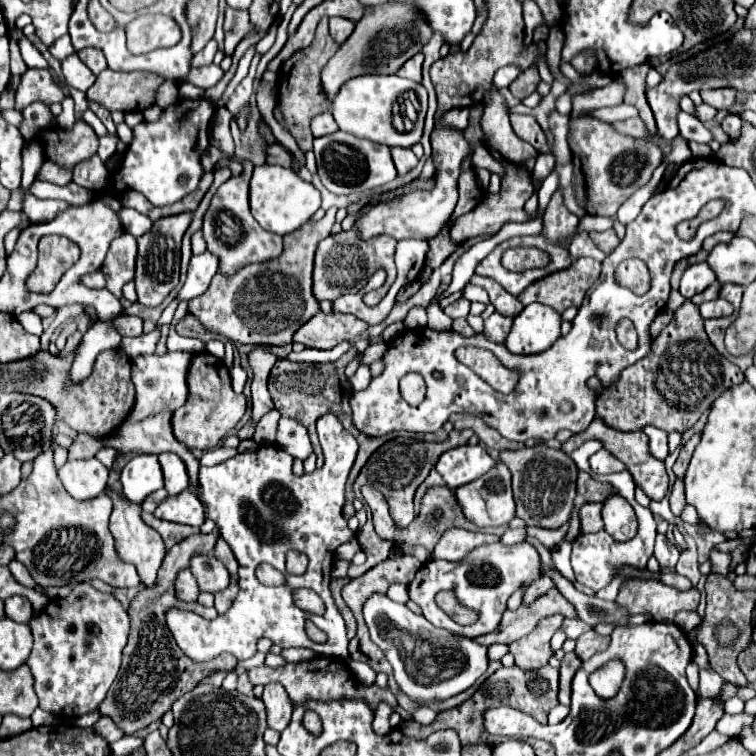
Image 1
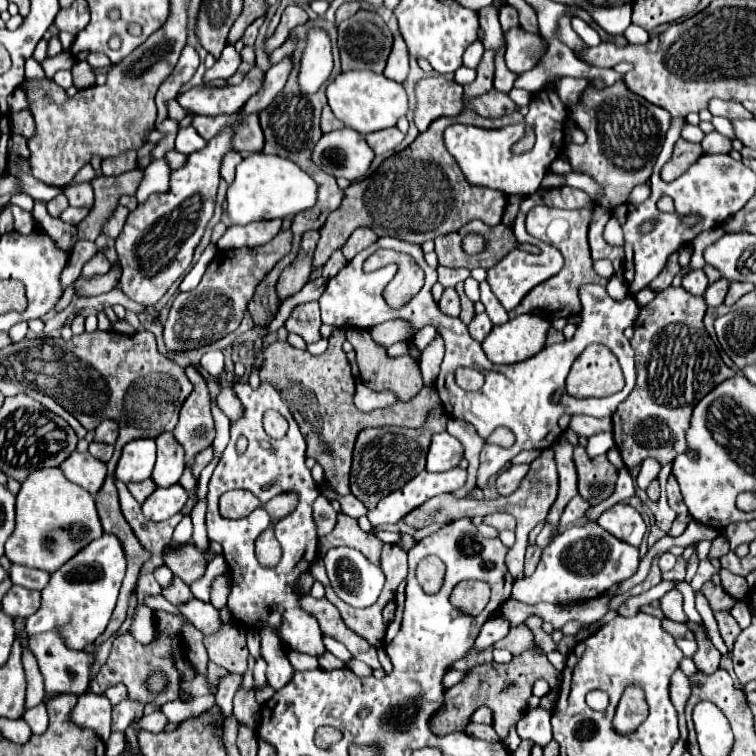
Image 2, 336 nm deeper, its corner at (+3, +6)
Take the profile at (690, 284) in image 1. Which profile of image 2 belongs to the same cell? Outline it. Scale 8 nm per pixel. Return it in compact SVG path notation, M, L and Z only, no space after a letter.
M693 270L683 278L683 288L693 296L703 296L707 286L709 286L709 282L707 282L707 276L703 270Z

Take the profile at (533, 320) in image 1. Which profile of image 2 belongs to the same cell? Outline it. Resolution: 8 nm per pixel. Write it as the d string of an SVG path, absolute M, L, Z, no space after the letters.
M521 314L501 326L493 326L483 340L483 350L493 364L523 362L543 350L549 326L539 316Z

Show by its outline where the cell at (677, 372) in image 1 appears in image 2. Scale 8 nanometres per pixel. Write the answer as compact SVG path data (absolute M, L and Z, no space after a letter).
M669 286L663 292L655 296L653 302L649 302L645 308L641 308L635 324L633 324L633 338L631 346L635 350L635 364L637 364L637 386L635 390L619 404L619 414L615 410L613 414L613 436L617 440L617 450L623 456L623 462L627 468L641 466L645 458L655 458L661 466L671 464L677 454L685 450L685 432L689 428L691 412L695 404L709 394L711 388L721 384L723 380L731 378L735 372L727 368L709 338L703 316L705 316L707 304L701 296L691 296L683 288Z

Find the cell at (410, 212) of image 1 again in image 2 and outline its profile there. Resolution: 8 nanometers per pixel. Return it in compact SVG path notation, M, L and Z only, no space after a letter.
M337 250L331 258L329 258L329 262L323 266L323 278L325 280L329 280L329 278L333 278L343 266L347 264L347 260L345 260L345 256L341 254L341 250Z

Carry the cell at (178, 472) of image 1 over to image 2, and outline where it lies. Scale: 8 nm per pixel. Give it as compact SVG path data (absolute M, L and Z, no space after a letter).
M171 432L159 434L155 438L157 442L157 464L153 470L153 480L159 488L167 488L179 482L183 470L185 470L185 460L183 460L183 448L175 440Z

